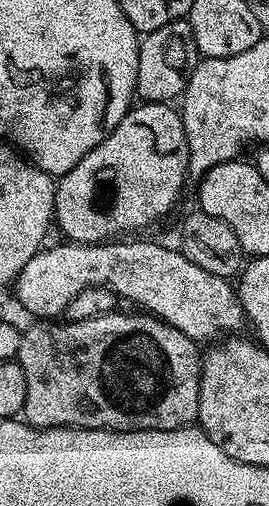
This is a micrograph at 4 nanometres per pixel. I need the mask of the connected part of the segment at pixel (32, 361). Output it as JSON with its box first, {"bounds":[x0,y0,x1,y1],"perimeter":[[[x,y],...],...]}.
{"bounds":[17,310,200,432],"perimeter":[[[116,310],[107,312],[104,316],[89,318],[88,320],[52,322],[50,319],[43,318],[38,322],[31,323],[22,332],[21,350],[17,357],[21,370],[25,370],[25,406],[21,413],[22,419],[33,428],[110,428],[113,432],[177,430],[178,428],[194,425],[199,418],[200,345],[196,341],[189,339],[181,330],[166,324],[164,320],[150,314],[135,312]]]}

